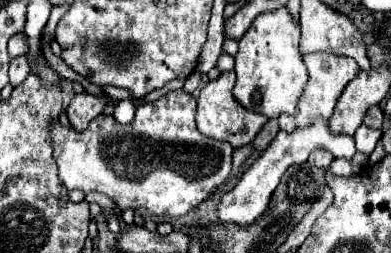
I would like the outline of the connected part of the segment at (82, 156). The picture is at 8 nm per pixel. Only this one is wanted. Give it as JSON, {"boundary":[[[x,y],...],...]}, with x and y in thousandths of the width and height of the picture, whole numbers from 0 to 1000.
{"boundary":[[[468,352],[432,360],[396,407],[376,407],[345,439],[345,470],[325,494],[299,486],[289,455],[253,455],[233,478],[228,510],[202,526],[182,502],[156,502],[151,486],[136,502],[136,621],[151,652],[151,708],[161,731],[182,747],[202,747],[212,763],[248,755],[274,771],[309,834],[320,826],[366,826],[402,858],[468,858],[488,826],[499,826],[514,794],[535,779],[545,747],[555,747],[591,676],[591,573],[560,565],[509,526],[499,494],[504,399],[488,368]]]}

